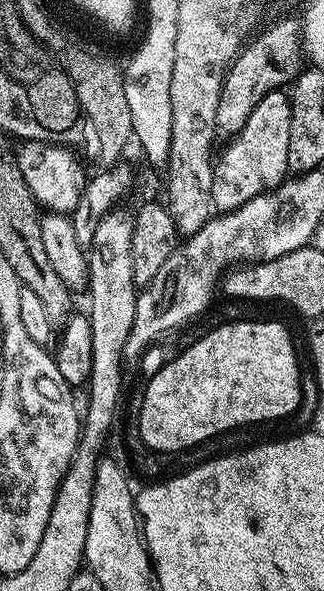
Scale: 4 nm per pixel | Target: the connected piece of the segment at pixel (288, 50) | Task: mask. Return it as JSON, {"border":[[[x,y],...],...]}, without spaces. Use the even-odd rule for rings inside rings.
{"border":[[[297,17],[282,18],[260,34],[243,45],[238,57],[230,63],[230,69],[226,72],[220,92],[220,108],[216,108],[219,135],[238,134],[240,128],[244,128],[248,116],[252,116],[252,108],[256,108],[256,104],[260,104],[260,100],[264,100],[268,92],[289,87],[304,69],[302,24]]]}

